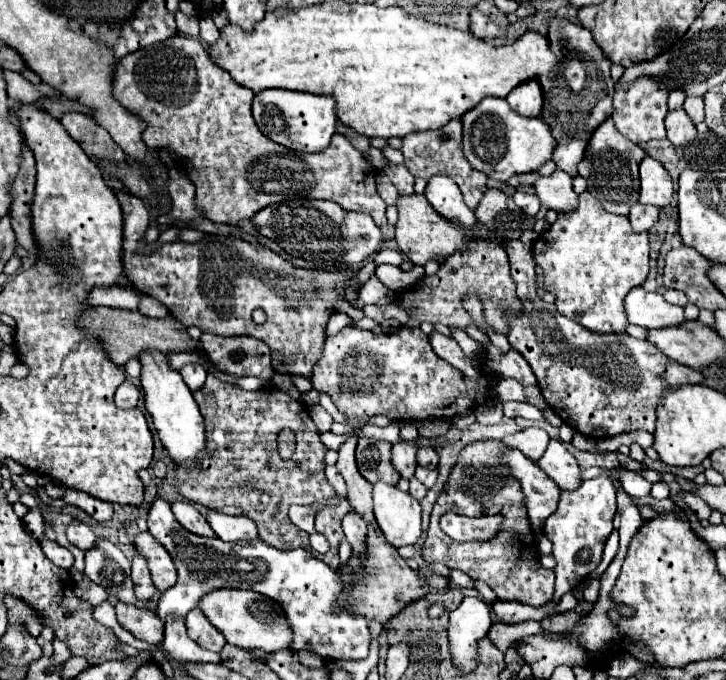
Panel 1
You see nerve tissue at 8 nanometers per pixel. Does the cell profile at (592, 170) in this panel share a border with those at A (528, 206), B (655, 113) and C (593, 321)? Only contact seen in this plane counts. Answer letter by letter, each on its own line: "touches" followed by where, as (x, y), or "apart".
A: apart
B: touches (624, 135)
C: touches (603, 207)

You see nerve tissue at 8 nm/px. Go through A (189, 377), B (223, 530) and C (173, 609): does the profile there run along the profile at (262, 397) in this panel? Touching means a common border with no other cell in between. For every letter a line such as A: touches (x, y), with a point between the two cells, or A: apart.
A: touches (202, 384)
B: touches (255, 524)
C: touches (302, 549)

